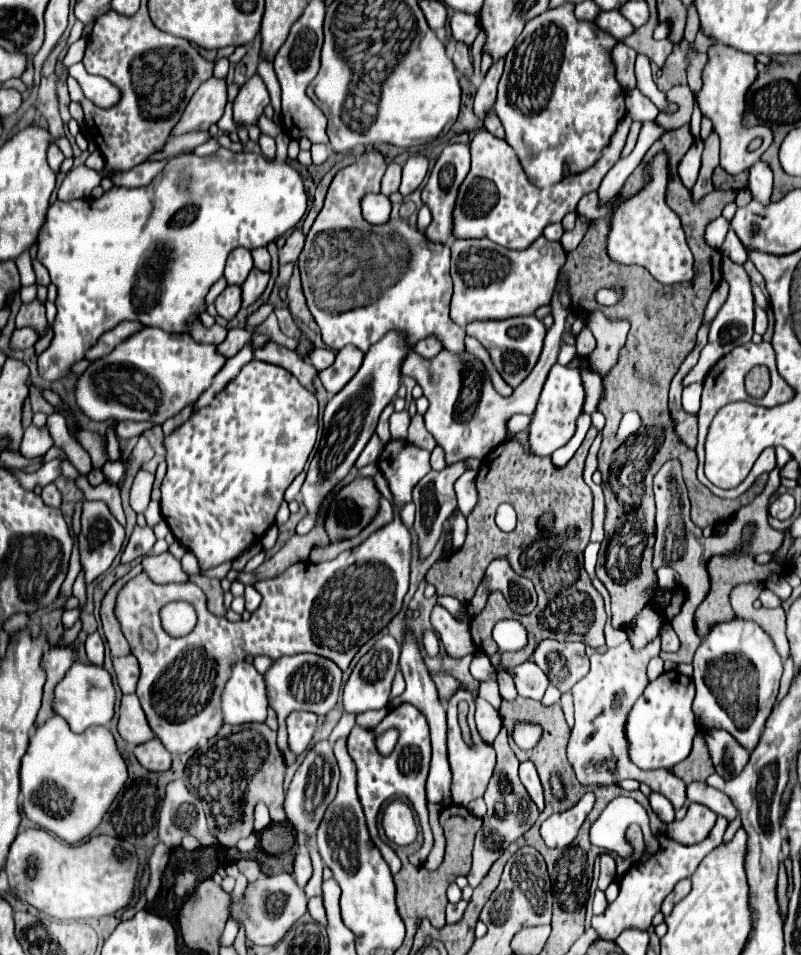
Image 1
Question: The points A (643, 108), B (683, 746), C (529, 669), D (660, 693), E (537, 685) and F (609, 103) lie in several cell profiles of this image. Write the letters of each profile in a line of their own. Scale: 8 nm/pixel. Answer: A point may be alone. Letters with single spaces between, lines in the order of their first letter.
A
B D
C E
F

